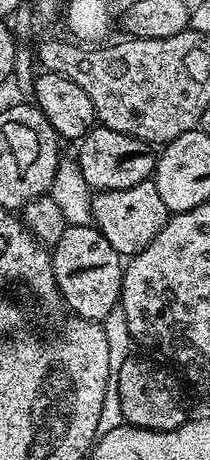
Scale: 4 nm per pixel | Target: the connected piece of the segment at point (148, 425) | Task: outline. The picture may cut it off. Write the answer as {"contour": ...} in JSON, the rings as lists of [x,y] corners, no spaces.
{"contour":[[[130,356],[116,371],[116,387],[123,420],[125,425],[133,426],[136,430],[175,430],[188,421],[186,406],[182,403],[183,387],[165,365],[154,362]]]}

